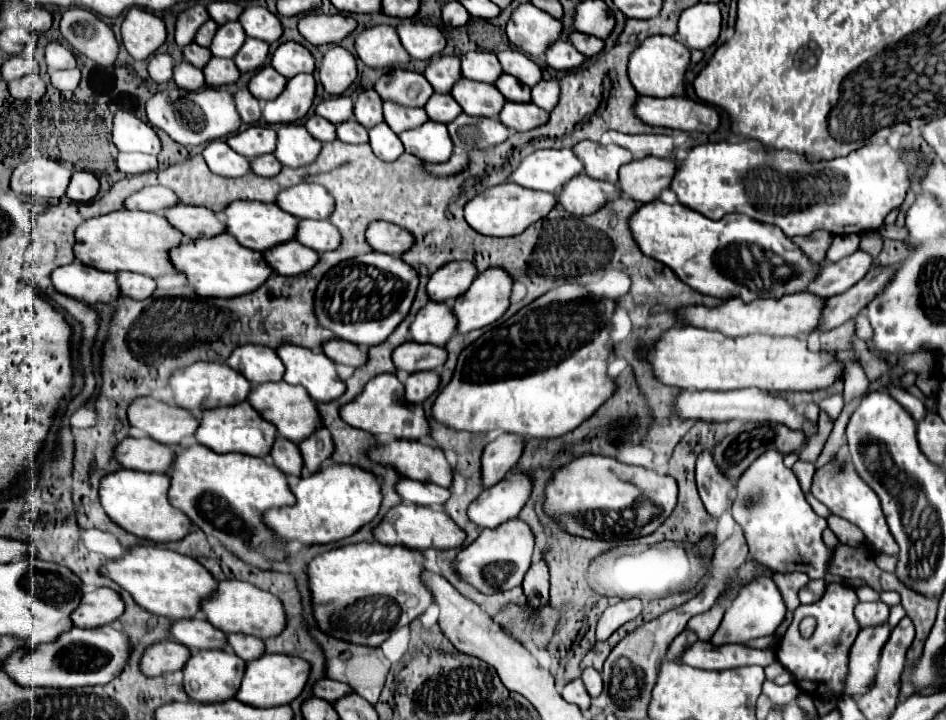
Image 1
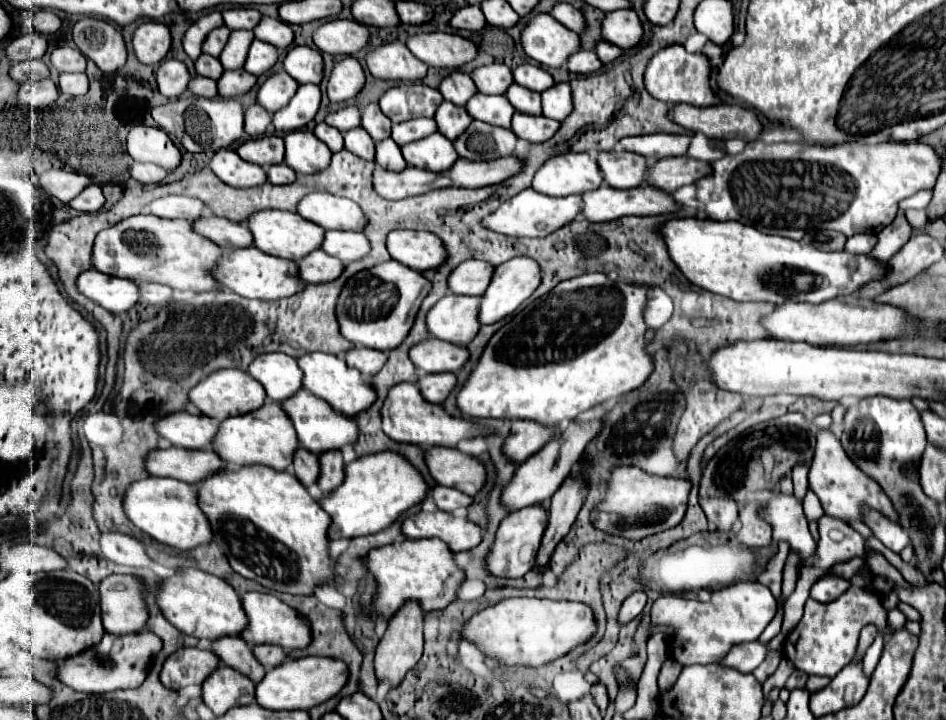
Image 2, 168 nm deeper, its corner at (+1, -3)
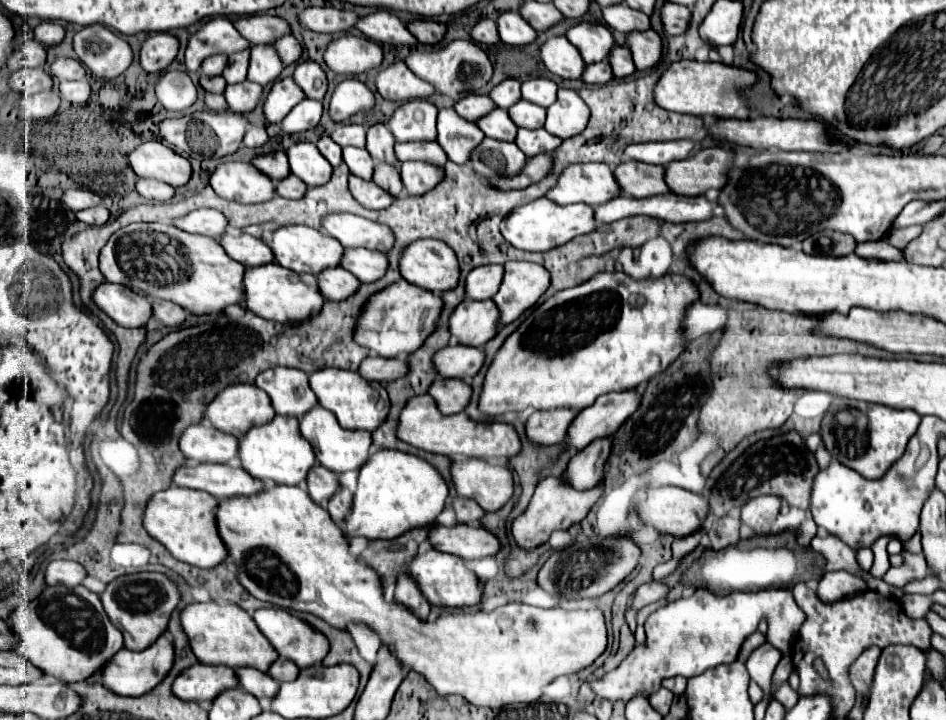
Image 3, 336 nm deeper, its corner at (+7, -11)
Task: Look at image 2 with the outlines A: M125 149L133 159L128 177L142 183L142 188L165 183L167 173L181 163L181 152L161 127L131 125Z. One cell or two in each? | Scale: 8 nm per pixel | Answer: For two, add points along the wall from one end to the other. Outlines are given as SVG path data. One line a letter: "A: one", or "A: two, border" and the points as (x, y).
A: two, border (133, 162), (153, 162), (167, 172)

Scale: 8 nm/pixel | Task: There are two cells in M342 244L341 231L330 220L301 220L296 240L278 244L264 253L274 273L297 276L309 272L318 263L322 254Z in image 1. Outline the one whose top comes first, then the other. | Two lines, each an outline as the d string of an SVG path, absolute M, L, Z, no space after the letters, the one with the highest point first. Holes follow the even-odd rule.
M301 220L297 228L297 241L301 245L307 246L324 254L332 251L342 244L341 231L330 220Z
M297 239L278 244L269 253L264 253L264 258L273 267L274 273L283 276L297 276L309 272L321 256L319 252L301 245Z

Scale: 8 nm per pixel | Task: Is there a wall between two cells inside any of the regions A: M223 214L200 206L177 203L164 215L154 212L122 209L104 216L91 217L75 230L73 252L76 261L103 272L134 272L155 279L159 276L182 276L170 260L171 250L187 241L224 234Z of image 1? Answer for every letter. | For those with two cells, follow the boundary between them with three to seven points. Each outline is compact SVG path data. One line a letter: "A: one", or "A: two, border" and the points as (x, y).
A: two, border (164, 214), (168, 221), (183, 235), (185, 240)

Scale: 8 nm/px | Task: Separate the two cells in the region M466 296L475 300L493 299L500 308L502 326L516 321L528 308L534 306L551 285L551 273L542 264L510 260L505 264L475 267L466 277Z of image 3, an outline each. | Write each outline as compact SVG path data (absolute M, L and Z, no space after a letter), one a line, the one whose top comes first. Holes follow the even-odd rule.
M510 260L503 264L504 275L498 292L492 296L494 303L500 308L500 324L502 326L516 321L528 308L534 306L551 285L551 273L542 264L530 261Z
M488 264L472 269L465 279L467 298L491 299L499 290L504 272L503 264Z

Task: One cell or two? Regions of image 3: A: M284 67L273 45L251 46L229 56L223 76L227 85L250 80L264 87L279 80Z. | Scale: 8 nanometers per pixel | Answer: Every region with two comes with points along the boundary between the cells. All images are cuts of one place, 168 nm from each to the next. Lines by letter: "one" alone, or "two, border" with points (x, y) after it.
A: two, border (251, 48), (246, 73), (247, 79)

